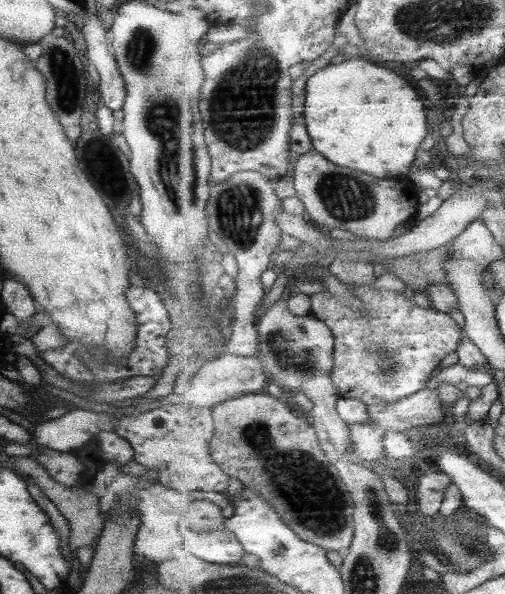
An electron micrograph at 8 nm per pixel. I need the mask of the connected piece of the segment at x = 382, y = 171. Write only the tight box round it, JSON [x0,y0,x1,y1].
[306,57,429,178]

